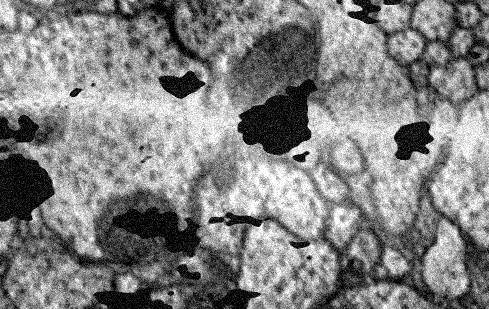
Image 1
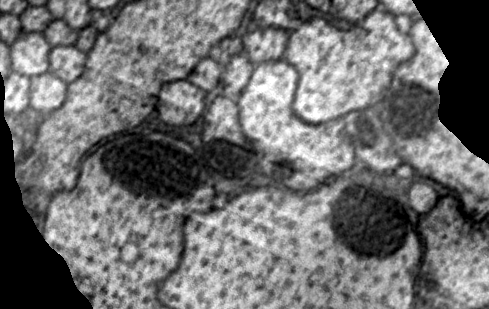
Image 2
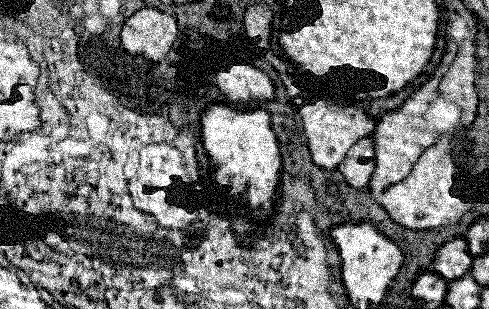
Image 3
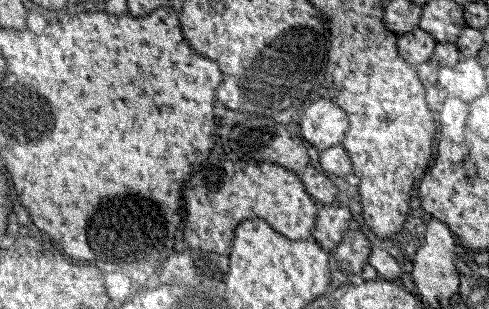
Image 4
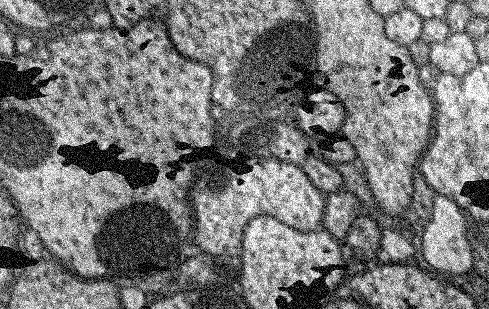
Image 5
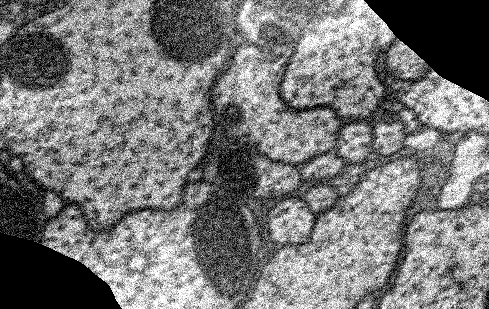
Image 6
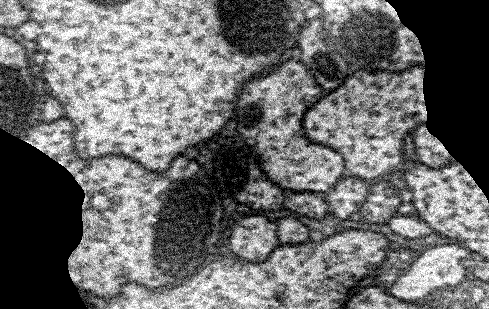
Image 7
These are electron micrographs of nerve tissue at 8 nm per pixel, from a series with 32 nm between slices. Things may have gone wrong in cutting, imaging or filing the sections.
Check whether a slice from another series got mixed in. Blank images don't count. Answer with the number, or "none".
3

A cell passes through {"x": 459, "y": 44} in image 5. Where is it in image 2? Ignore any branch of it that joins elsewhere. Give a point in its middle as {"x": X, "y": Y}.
{"x": 71, "y": 2}

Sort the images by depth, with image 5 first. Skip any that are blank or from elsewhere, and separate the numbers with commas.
5, 1, 4, 7, 2, 6

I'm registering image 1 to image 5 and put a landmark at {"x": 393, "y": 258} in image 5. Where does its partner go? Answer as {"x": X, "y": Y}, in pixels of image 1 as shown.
{"x": 390, "y": 274}

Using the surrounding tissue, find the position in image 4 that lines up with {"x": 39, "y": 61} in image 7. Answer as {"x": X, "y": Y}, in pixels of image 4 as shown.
{"x": 67, "y": 17}

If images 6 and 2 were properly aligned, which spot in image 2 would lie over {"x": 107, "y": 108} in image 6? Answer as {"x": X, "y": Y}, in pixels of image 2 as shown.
{"x": 281, "y": 294}

